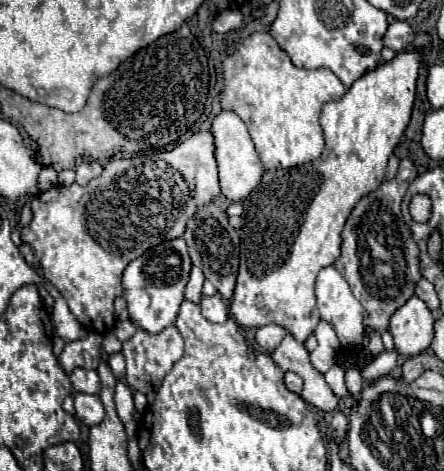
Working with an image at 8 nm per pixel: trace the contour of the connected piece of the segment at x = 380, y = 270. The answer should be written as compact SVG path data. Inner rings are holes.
M403 159L395 179L383 181L375 191L367 193L355 205L341 231L341 255L335 261L335 269L345 277L353 295L363 303L363 327L371 327L377 333L387 331L389 317L415 291L417 283L413 277L421 275L419 247L401 215L401 201L413 177L415 167L409 159Z

